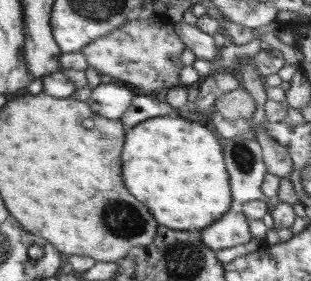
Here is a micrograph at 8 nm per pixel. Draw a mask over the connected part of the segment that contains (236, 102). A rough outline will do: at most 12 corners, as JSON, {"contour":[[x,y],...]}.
{"contour":[[242,87],[212,108],[224,119],[251,119],[256,103]]}

